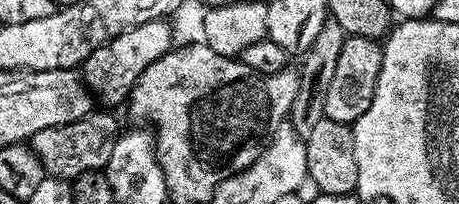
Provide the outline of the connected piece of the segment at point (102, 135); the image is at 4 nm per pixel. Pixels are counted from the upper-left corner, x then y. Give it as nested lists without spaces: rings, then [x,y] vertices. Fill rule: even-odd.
[[[94,110],[79,122],[39,130],[39,134],[32,138],[31,147],[39,162],[43,162],[45,175],[72,182],[84,172],[104,170],[111,158],[111,150],[115,150],[115,142],[119,135],[117,120],[113,115],[109,110]]]

